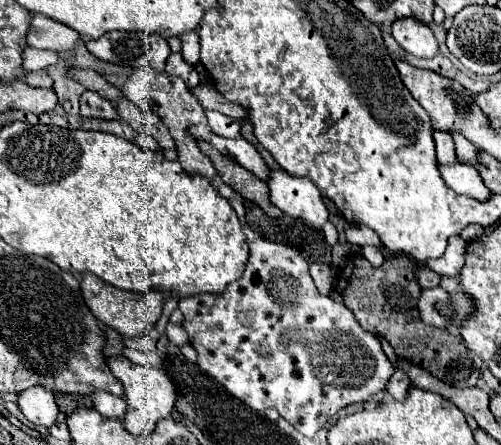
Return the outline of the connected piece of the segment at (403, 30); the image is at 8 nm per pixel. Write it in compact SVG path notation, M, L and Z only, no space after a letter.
M413 17L395 21L391 35L407 53L411 53L415 57L435 57L439 51L437 39L435 39L433 31L429 29L429 25L417 21Z

